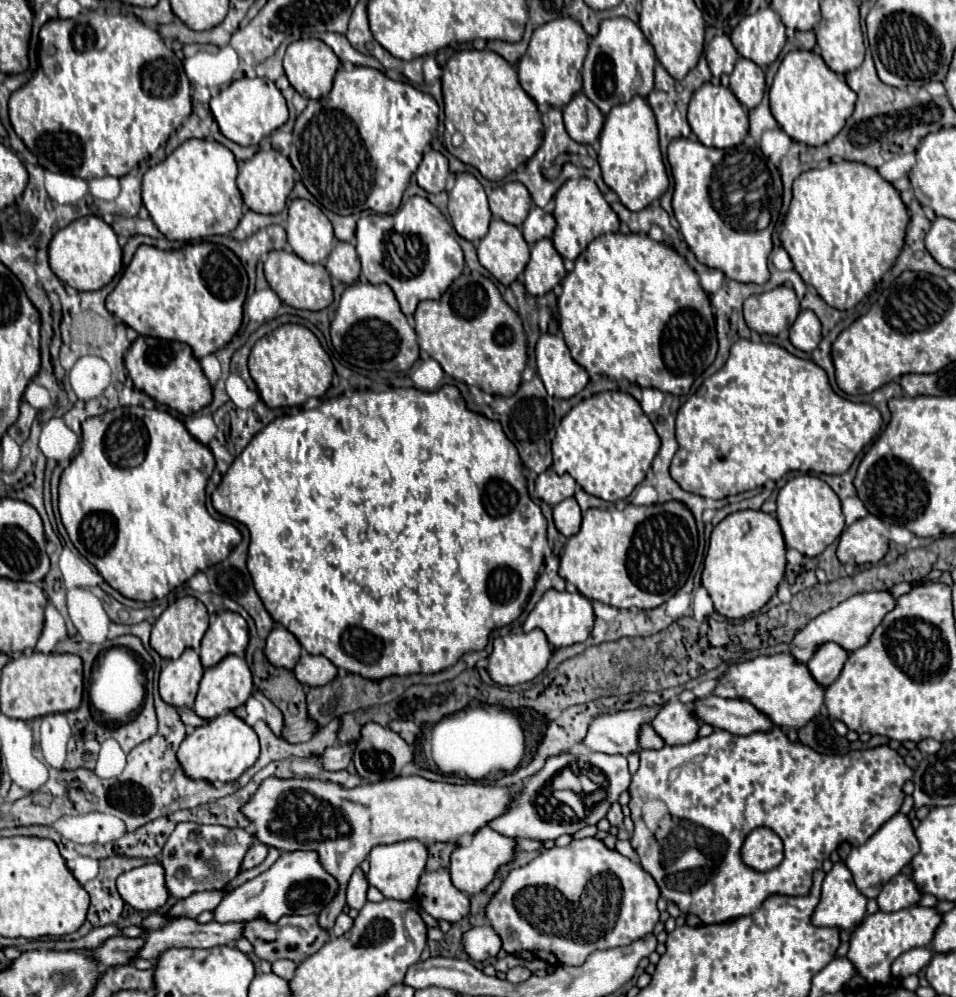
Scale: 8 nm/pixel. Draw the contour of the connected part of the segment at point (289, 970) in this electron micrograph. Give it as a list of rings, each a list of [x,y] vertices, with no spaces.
[[[276,961],[276,963],[272,965],[272,971],[274,971],[278,977],[290,981],[290,979],[292,979],[292,973],[296,971],[296,963],[292,963],[292,961]]]

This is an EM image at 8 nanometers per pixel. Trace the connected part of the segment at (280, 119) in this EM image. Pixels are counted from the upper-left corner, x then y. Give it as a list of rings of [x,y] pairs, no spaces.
[[[242,77],[238,81],[232,81],[226,89],[222,89],[218,95],[210,99],[210,111],[220,125],[220,131],[232,139],[238,145],[258,145],[262,137],[270,135],[274,129],[286,123],[288,119],[288,107],[286,99],[282,97],[280,89],[268,81],[268,79],[248,79]]]

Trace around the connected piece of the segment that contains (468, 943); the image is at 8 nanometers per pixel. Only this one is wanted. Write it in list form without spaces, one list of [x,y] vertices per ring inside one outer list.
[[[490,925],[472,927],[462,935],[462,947],[474,961],[494,959],[496,953],[500,951],[500,937],[492,933]]]

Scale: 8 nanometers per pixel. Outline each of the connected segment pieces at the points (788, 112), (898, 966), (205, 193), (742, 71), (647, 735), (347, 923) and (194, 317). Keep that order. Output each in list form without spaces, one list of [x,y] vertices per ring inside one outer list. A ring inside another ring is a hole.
[[[790,51],[780,63],[780,69],[770,87],[770,109],[778,125],[798,143],[824,145],[840,133],[846,119],[852,115],[856,93],[838,79],[838,75],[814,51]]]
[[[916,947],[906,953],[902,953],[894,963],[892,963],[892,977],[896,979],[906,979],[912,973],[918,973],[928,961],[932,959],[932,951],[928,947]]]
[[[188,139],[178,145],[162,163],[150,167],[142,177],[142,201],[152,221],[170,241],[200,241],[210,235],[228,235],[242,217],[242,193],[236,187],[236,159],[230,149],[214,139]]]
[[[744,57],[738,59],[730,75],[730,89],[744,107],[756,107],[762,101],[766,89],[764,71],[754,61],[748,61]]]
[[[642,725],[640,733],[638,733],[638,745],[642,749],[662,749],[664,741],[654,733],[654,729],[650,725]]]
[[[340,913],[340,915],[338,915],[338,919],[336,919],[336,925],[334,925],[332,933],[334,933],[336,937],[340,937],[340,935],[344,935],[352,925],[354,925],[352,917],[350,917],[348,913]]]
[[[200,241],[176,251],[140,245],[122,279],[106,297],[106,309],[138,335],[188,343],[196,359],[202,359],[222,349],[240,329],[246,291],[246,269],[224,245]]]

